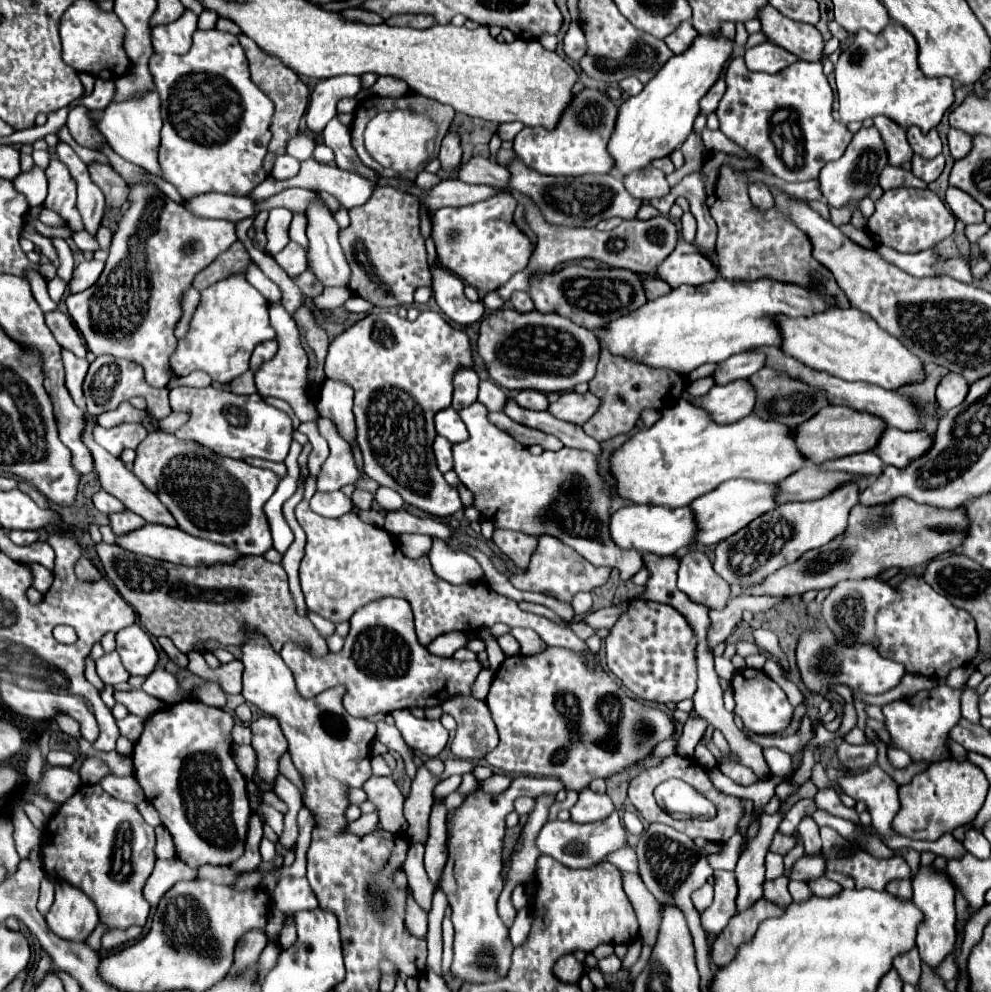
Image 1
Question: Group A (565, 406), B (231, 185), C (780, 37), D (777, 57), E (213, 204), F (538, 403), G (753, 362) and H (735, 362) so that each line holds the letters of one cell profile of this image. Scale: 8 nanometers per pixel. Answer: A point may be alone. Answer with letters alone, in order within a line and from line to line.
A
B
C
D
E
F
G H

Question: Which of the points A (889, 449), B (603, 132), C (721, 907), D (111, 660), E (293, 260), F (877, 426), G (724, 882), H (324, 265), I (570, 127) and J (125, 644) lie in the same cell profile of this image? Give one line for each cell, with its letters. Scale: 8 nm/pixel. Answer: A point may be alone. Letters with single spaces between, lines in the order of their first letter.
A
B I
C G
D
E
F
H
J

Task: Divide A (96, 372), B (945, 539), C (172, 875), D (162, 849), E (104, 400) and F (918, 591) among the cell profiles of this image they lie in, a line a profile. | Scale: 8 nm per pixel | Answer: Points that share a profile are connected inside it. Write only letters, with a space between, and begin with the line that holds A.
A E
B
C
D
F

